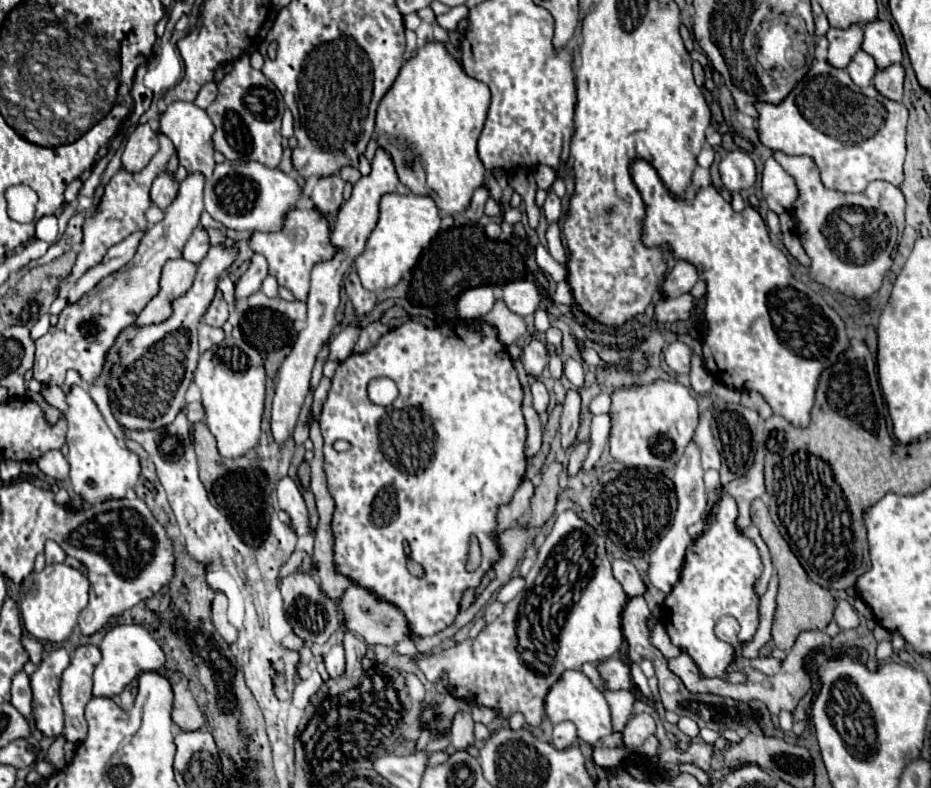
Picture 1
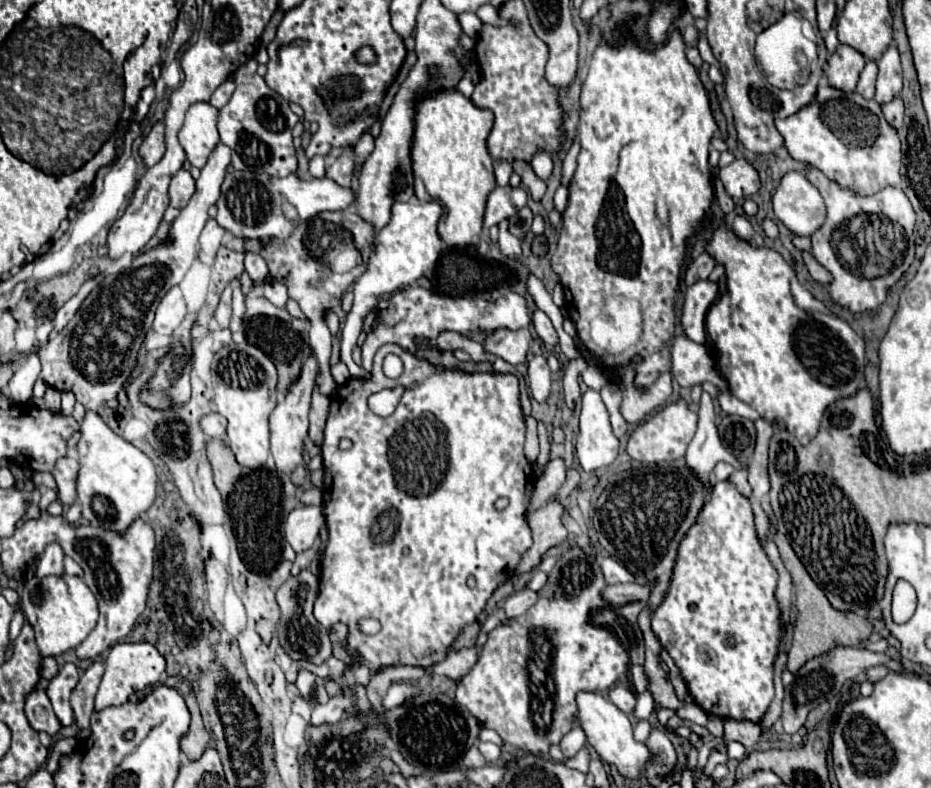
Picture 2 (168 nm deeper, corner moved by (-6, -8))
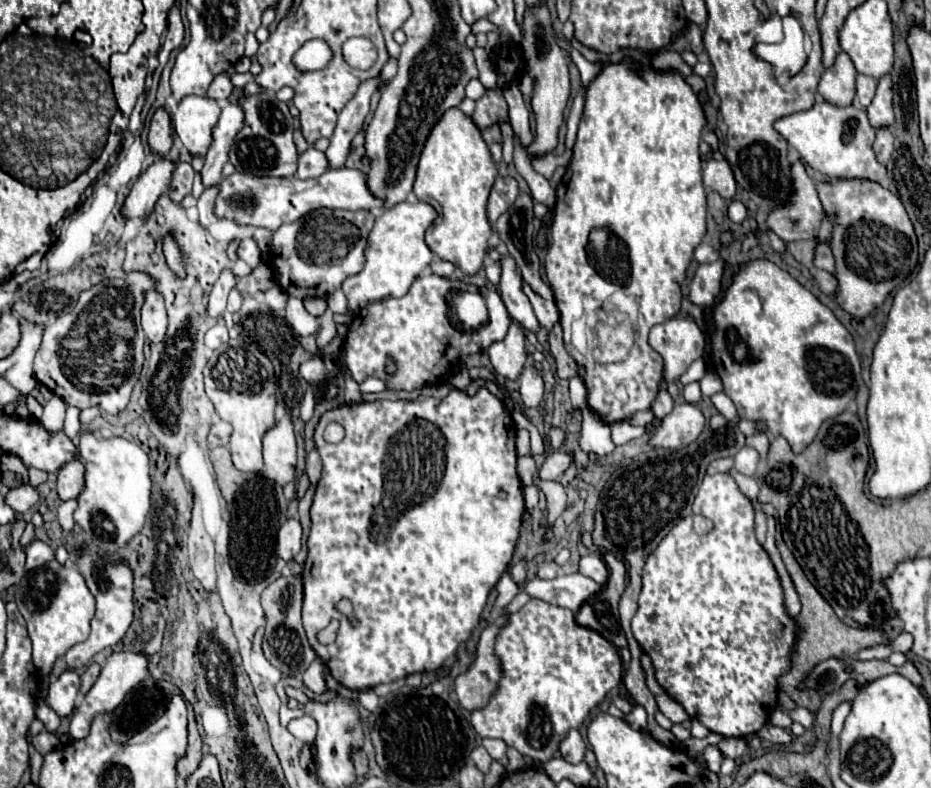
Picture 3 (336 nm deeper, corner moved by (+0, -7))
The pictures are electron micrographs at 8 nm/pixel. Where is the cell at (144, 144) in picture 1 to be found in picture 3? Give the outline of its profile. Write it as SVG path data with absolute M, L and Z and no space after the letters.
M158 109L150 121L148 145L156 157L164 157L172 147L172 119L166 109Z

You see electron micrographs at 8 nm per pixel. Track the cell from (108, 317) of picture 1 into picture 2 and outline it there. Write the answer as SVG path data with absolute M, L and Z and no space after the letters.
M218 142L210 152L200 178L196 180L196 194L172 222L170 242L136 256L130 268L108 276L88 294L68 326L40 350L40 378L48 386L60 392L72 390L76 400L90 410L100 406L118 406L118 392L126 386L132 370L136 368L138 350L152 326L158 302L172 286L182 282L184 274L198 256L198 236L208 220L208 208L218 200L228 166L230 148Z

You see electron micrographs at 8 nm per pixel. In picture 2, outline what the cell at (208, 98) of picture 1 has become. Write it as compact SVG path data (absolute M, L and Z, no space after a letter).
M228 78L226 82L222 82L222 84L214 90L214 94L212 94L212 98L210 98L210 104L212 104L212 106L216 106L216 108L222 108L222 106L230 100L230 96L232 96L234 88L236 88L234 80L232 80L232 78Z

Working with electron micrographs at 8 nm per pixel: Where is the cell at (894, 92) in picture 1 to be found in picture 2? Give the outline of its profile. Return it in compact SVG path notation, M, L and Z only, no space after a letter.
M900 98L892 100L890 104L882 106L884 118L890 122L890 126L894 126L896 130L902 130L902 118L904 118L904 104Z

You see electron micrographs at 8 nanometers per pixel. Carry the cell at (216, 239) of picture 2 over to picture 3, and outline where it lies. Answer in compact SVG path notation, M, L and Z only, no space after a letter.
M212 187L212 189L204 189L202 197L198 199L198 211L200 211L200 225L204 229L210 227L210 221L216 221L216 215L214 215L214 199L218 195L218 187Z

